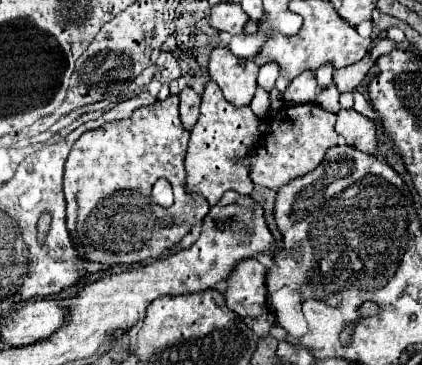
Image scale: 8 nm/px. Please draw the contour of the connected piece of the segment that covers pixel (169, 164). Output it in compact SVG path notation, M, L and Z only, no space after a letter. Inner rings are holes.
M168 96L164 102L140 106L132 112L132 118L108 122L102 128L90 130L76 140L64 168L64 196L68 202L66 226L80 258L106 266L130 266L148 258L158 258L164 250L178 244L194 224L204 220L204 216L208 214L206 200L190 196L184 188L184 154L188 136L190 134L182 130L182 122L178 116L178 96ZM160 178L168 178L174 188L176 200L170 208L158 206L150 196L154 182Z

